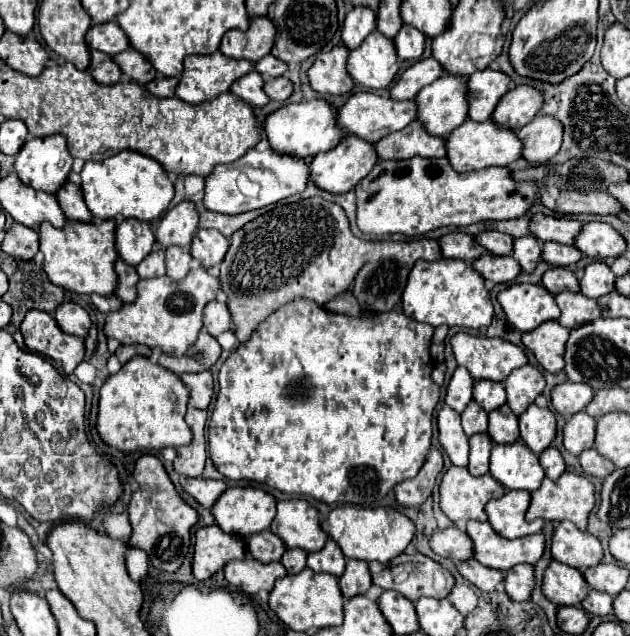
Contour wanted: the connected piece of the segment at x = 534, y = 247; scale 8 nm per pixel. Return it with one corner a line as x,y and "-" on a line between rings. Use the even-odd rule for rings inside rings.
526,235
514,241
514,253
512,257
522,265
522,271
532,273
538,265
538,259
542,255
542,245
534,235

